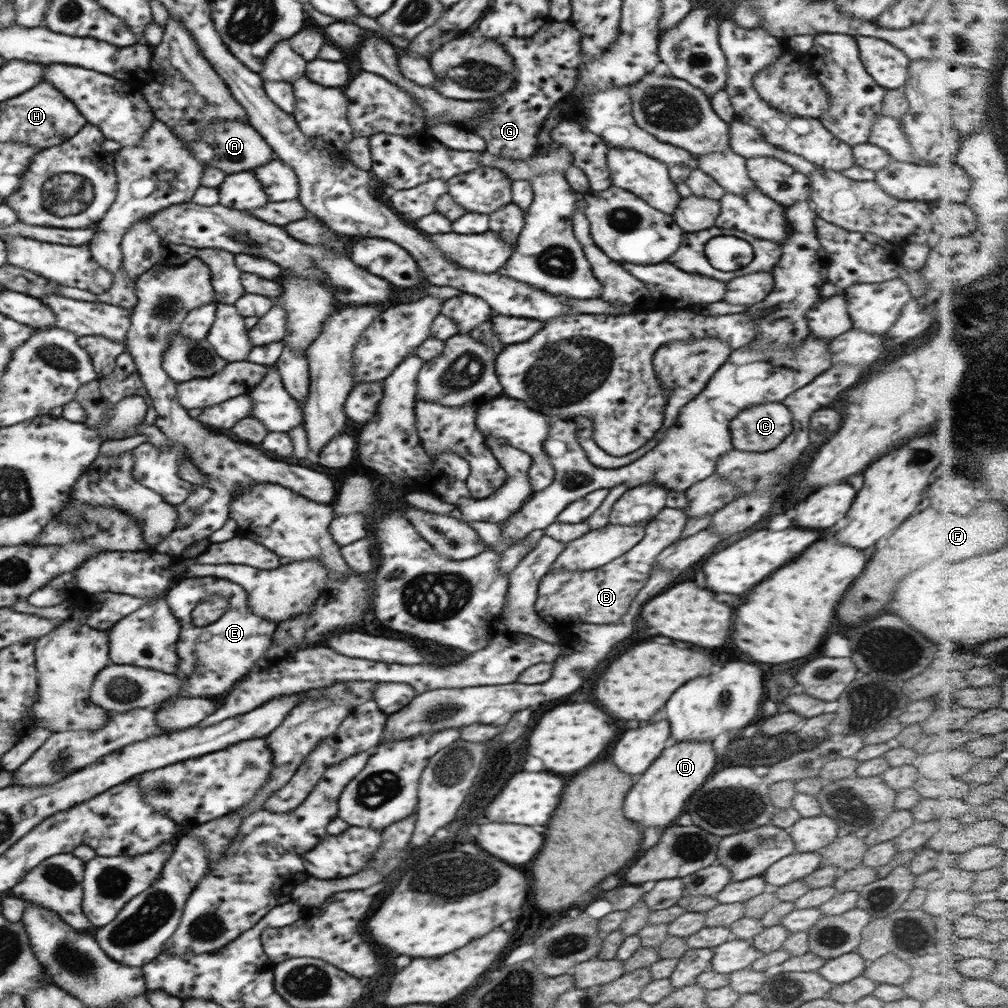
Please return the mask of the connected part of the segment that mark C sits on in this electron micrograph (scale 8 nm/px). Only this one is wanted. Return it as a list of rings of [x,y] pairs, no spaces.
[[[776,402],[752,406],[730,422],[730,432],[736,449],[766,452],[792,432],[792,412]]]

